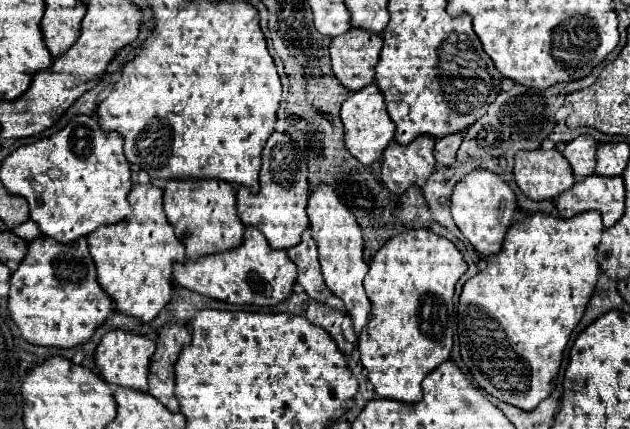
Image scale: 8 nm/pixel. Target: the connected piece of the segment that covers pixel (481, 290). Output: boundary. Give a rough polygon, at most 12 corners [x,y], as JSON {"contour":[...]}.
{"contour":[[596,210],[532,214],[464,284],[460,354],[520,410],[554,392],[600,276]]}

